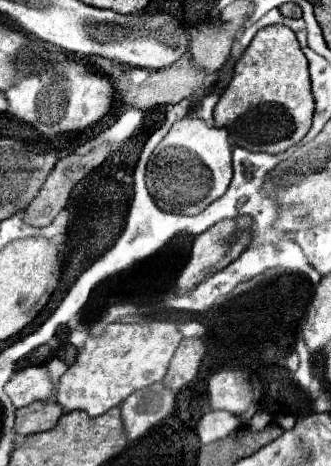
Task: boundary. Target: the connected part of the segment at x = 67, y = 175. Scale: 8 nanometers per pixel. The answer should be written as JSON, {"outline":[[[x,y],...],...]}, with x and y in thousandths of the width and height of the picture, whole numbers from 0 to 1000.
{"outline":[[[302,313],[302,318],[290,318],[290,322],[278,322],[278,326],[254,330],[254,335],[211,330],[211,335],[199,335],[199,339],[181,339],[175,352],[169,352],[169,361],[151,369],[151,378],[145,378],[139,391],[133,391],[133,399],[121,403],[115,421],[109,421],[109,425],[91,433],[91,442],[79,446],[79,455],[73,455],[73,476],[91,481],[91,485],[109,485],[109,489],[145,485],[145,481],[169,468],[169,459],[199,442],[218,403],[224,403],[266,369],[290,365],[290,361],[320,343],[320,335],[326,335],[326,330],[320,330],[320,318]]]}

